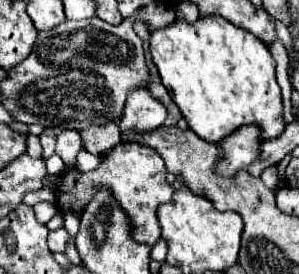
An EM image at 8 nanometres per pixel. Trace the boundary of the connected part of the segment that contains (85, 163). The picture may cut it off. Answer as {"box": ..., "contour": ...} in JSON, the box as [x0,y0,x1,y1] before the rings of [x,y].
{"box":[77,152,101,174],"contour":[[[79,152],[79,164],[77,164],[77,170],[85,174],[85,172],[93,170],[95,166],[99,166],[99,162],[101,162],[99,156],[89,156],[87,152]]]}

